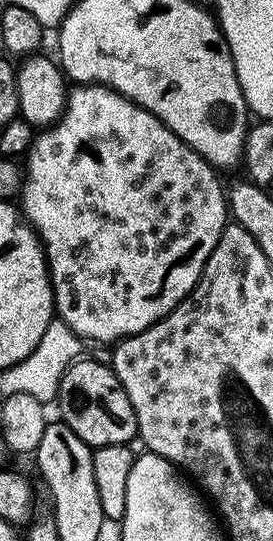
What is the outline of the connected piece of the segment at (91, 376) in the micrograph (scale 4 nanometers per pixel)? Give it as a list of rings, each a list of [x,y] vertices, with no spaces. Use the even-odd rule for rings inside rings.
[[[78,359],[59,383],[56,407],[61,408],[60,420],[64,421],[71,431],[83,439],[90,447],[107,447],[108,445],[127,445],[137,435],[135,407],[131,407],[131,399],[127,399],[127,391],[119,383],[109,365],[94,359]]]

